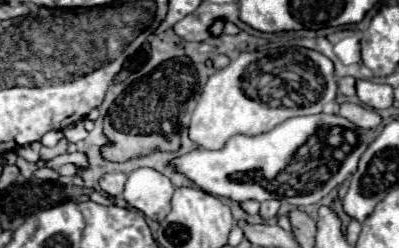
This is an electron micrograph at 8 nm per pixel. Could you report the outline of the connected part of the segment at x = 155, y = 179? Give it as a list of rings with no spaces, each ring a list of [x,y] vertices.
[[[138,168],[128,176],[122,198],[144,216],[162,222],[170,212],[172,194],[174,186],[164,174],[152,168]]]

